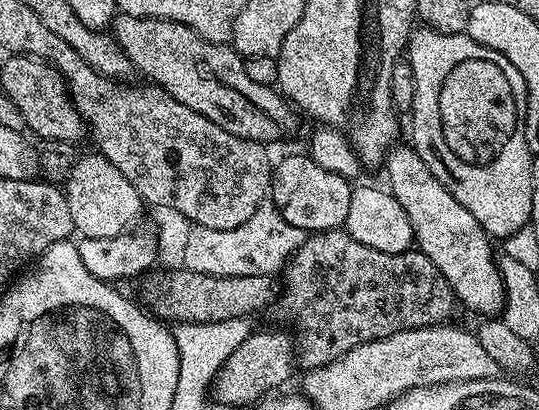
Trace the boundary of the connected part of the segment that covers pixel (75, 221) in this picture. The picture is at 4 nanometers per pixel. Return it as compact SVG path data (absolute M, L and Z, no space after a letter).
M81 155L62 184L66 206L70 206L72 227L83 238L120 236L129 231L140 216L140 195L134 186L130 186L130 182L126 182L126 174L122 174L118 166L110 163L105 156L91 155Z

